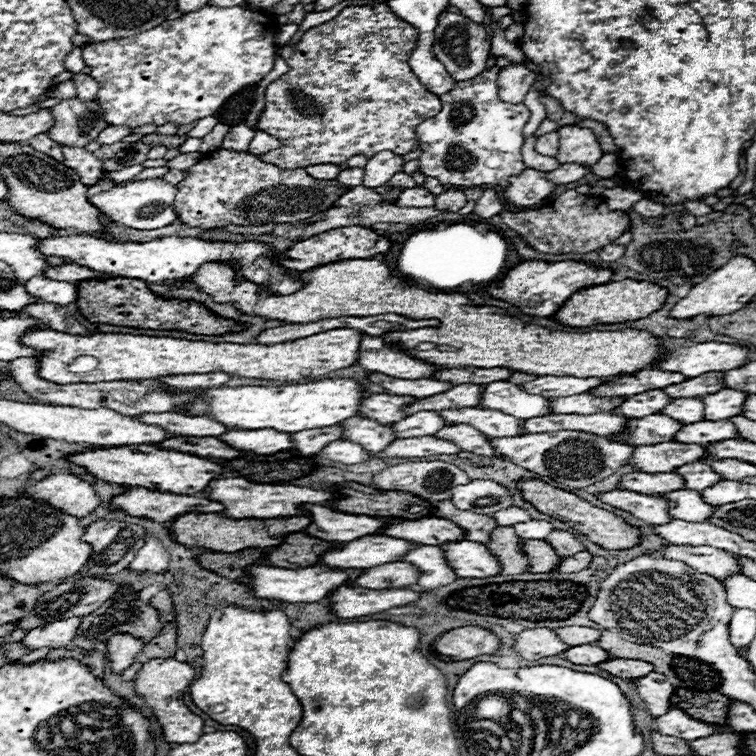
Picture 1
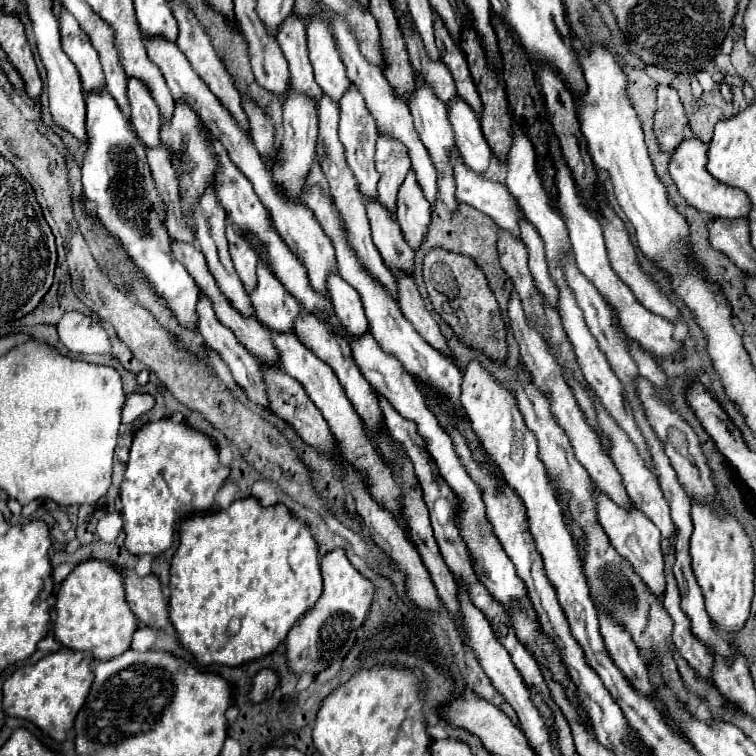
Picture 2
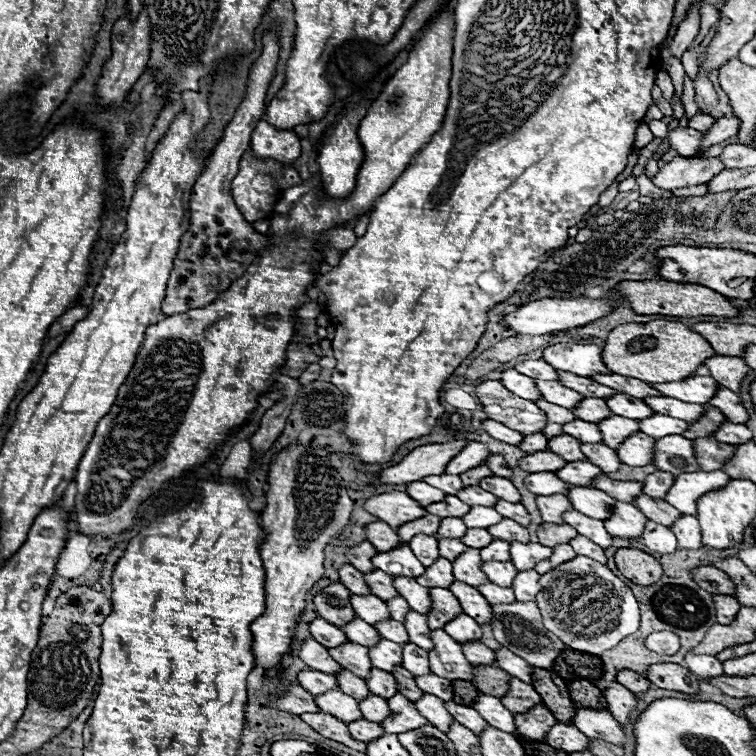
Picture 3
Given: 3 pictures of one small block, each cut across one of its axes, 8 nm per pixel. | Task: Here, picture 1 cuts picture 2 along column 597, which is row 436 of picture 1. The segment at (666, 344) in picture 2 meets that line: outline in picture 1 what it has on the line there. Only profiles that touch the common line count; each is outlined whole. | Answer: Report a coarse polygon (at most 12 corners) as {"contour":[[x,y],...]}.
{"contour":[[228,430],[222,442],[250,454],[276,454],[292,440],[276,430]]}

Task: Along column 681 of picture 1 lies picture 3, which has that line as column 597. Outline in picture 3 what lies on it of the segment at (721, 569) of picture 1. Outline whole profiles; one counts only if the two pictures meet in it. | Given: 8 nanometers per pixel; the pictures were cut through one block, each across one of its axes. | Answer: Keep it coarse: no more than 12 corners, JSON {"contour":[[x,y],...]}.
{"contour":[[580,536],[570,546],[578,556],[606,564],[604,550]]}

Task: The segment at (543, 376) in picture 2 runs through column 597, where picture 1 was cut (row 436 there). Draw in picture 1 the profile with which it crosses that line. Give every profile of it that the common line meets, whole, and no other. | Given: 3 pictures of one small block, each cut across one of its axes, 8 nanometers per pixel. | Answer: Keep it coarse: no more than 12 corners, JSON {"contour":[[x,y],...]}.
{"contour":[[448,424],[434,434],[460,450],[496,456],[488,436],[468,424]]}

